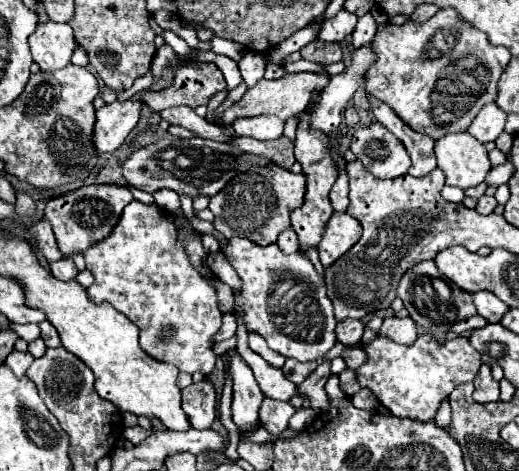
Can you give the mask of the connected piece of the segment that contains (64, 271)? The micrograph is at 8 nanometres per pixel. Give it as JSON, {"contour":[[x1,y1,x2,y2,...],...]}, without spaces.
{"contour":[[63,256,61,260,55,260,55,262,49,262,49,270,55,278,59,280,71,280,77,276,77,268,71,260,71,256]]}

